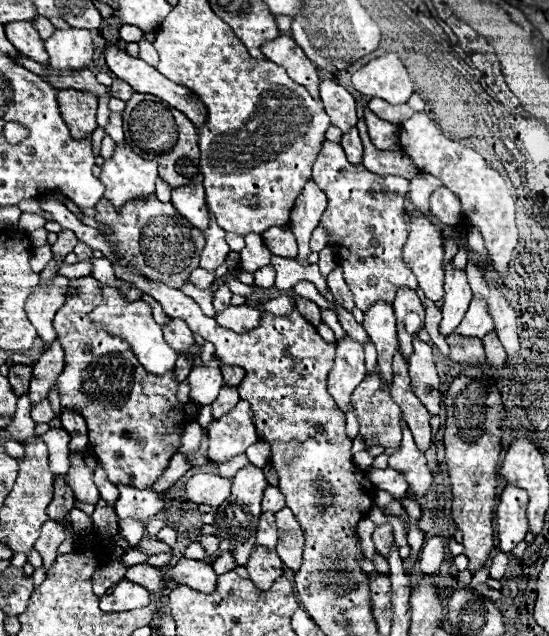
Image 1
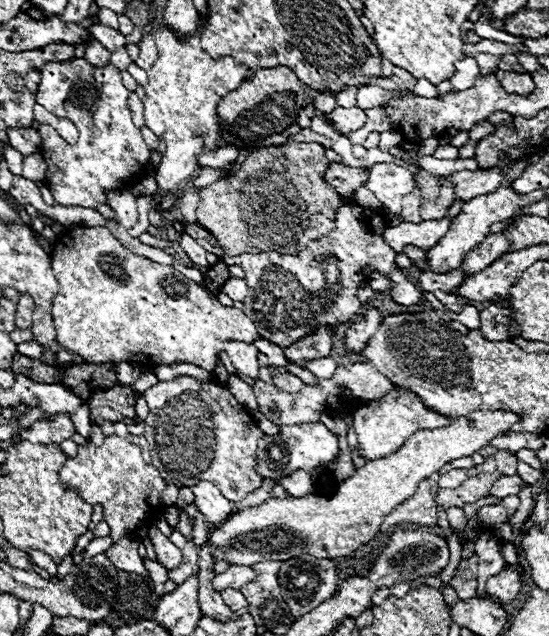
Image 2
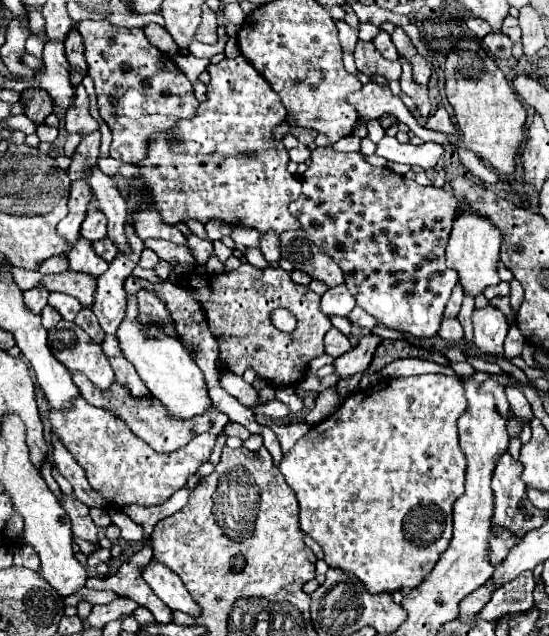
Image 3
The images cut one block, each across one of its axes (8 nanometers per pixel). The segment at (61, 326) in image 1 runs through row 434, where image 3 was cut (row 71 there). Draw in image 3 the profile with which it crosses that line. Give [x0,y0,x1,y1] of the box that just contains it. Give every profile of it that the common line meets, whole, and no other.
[78,20,198,164]

